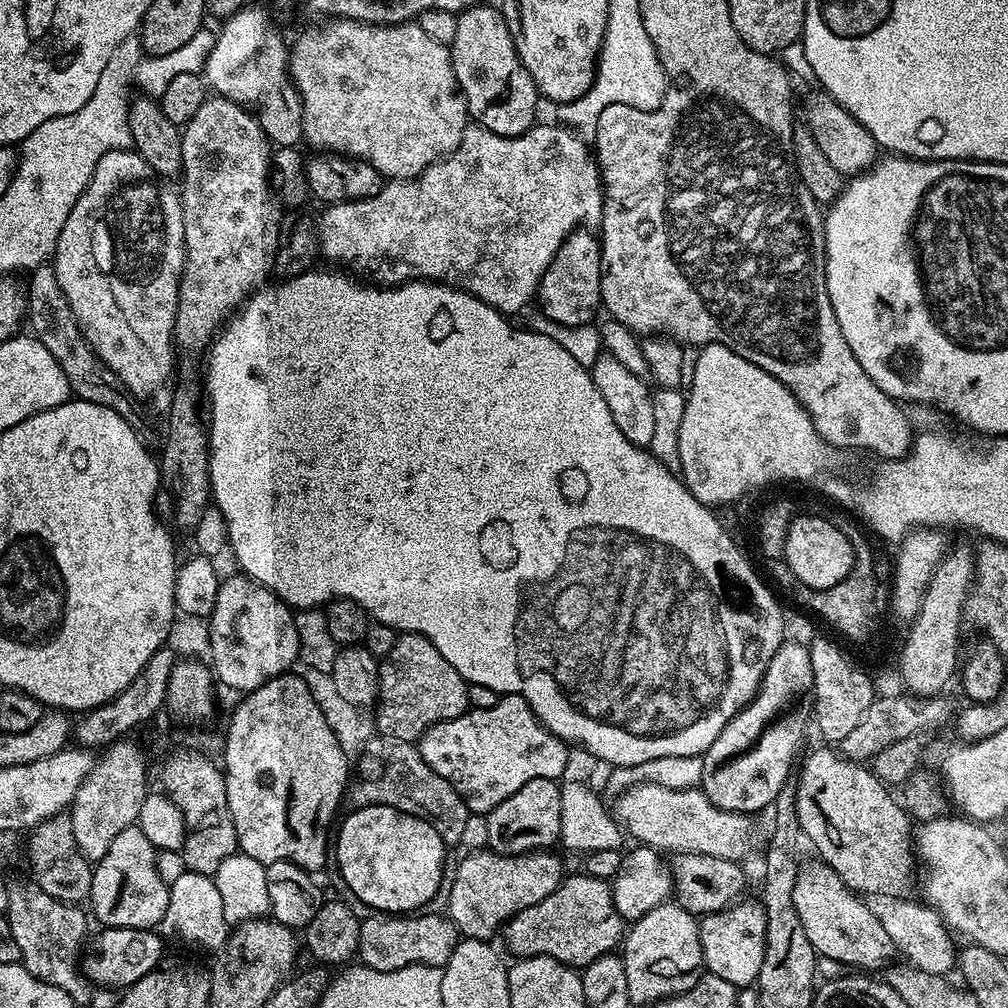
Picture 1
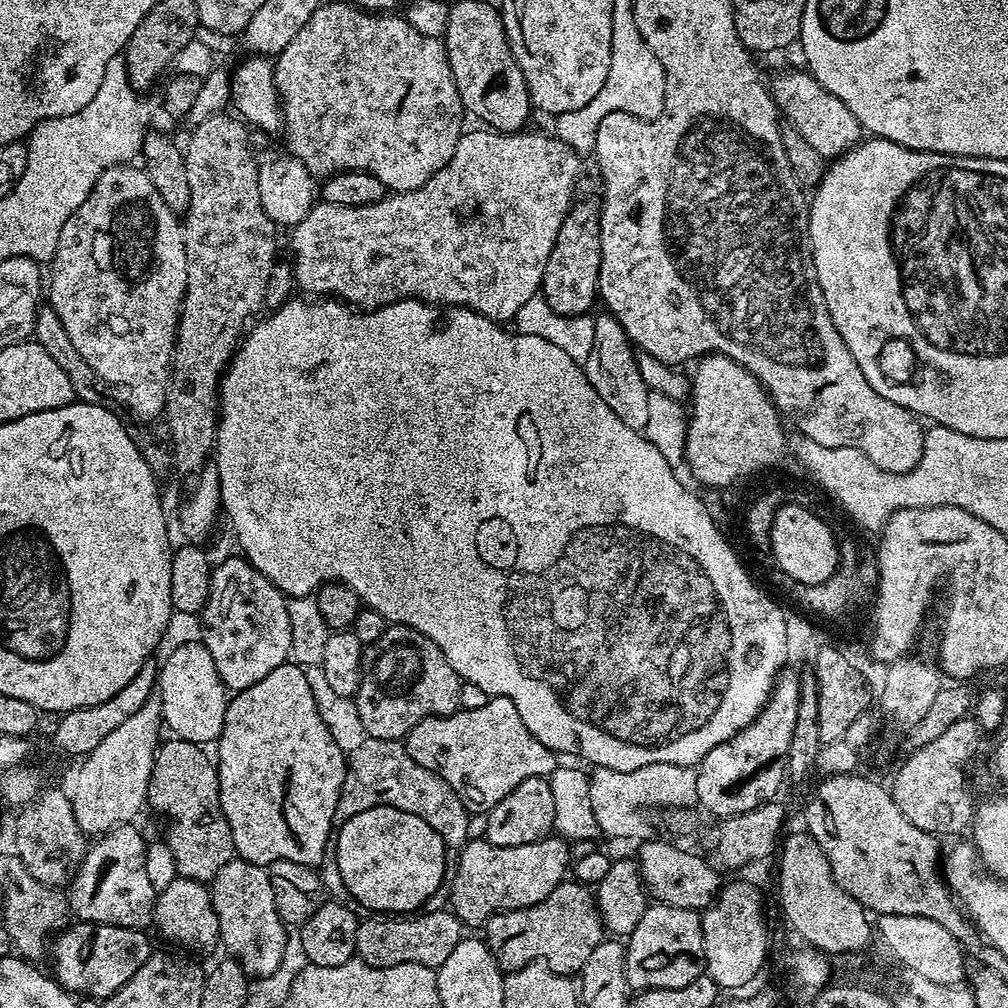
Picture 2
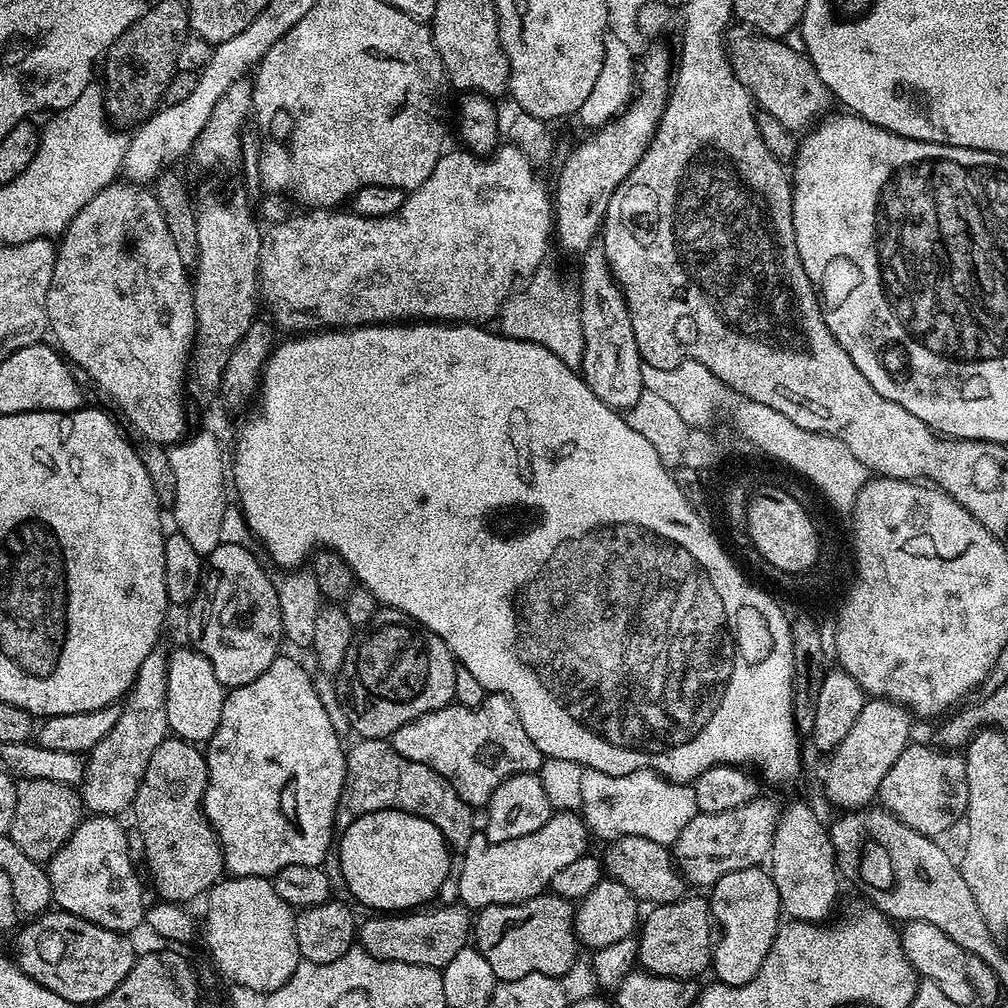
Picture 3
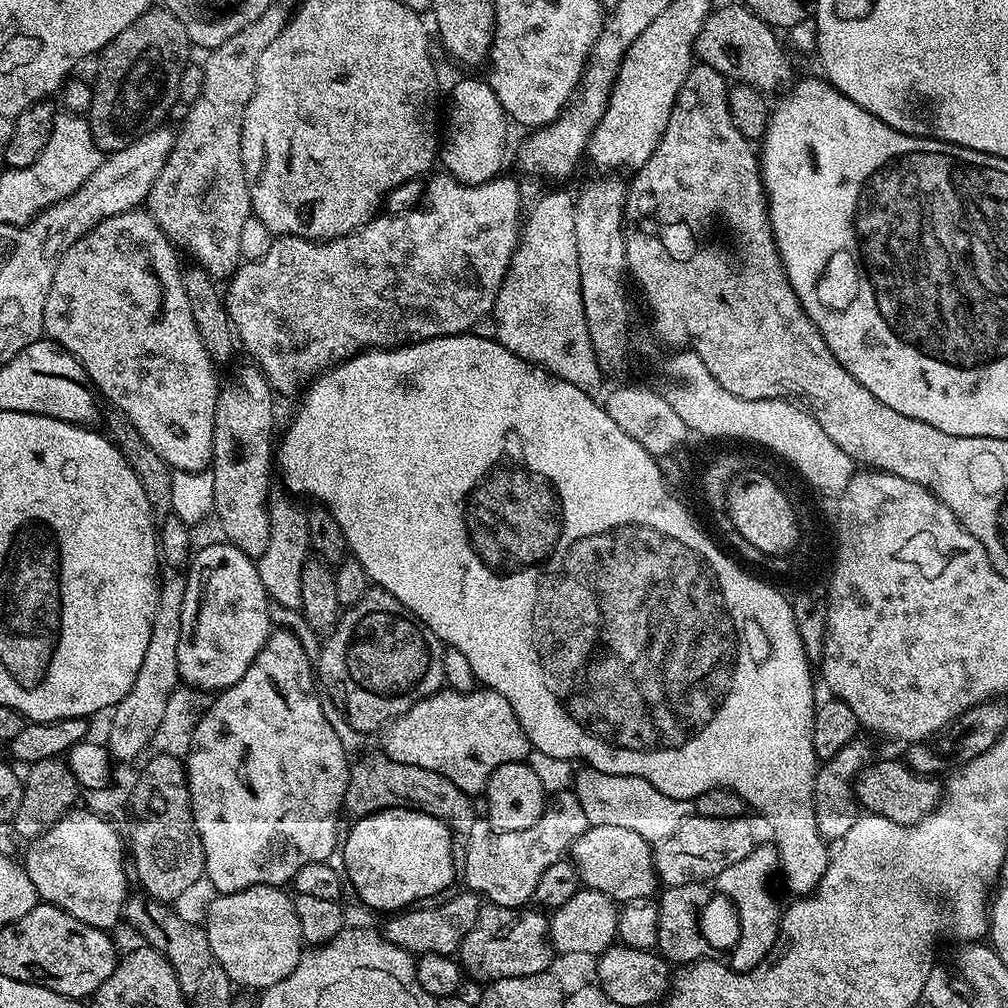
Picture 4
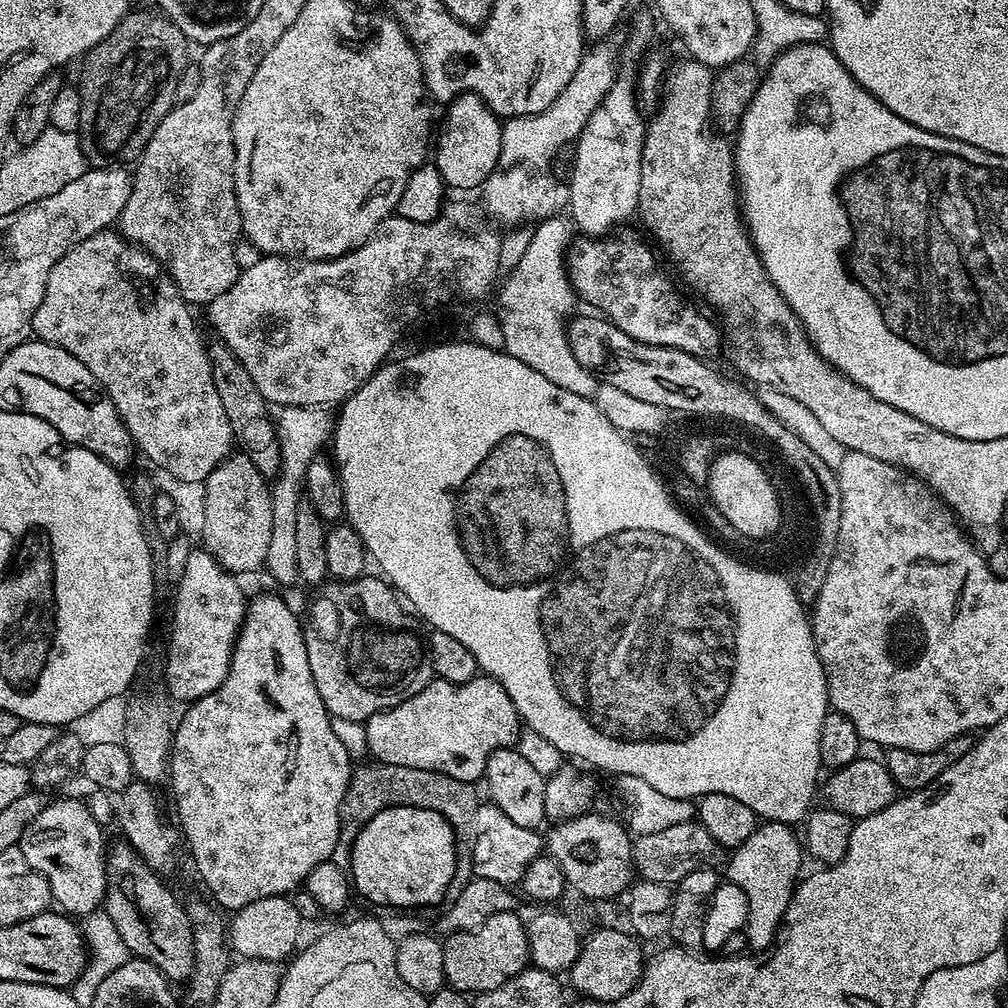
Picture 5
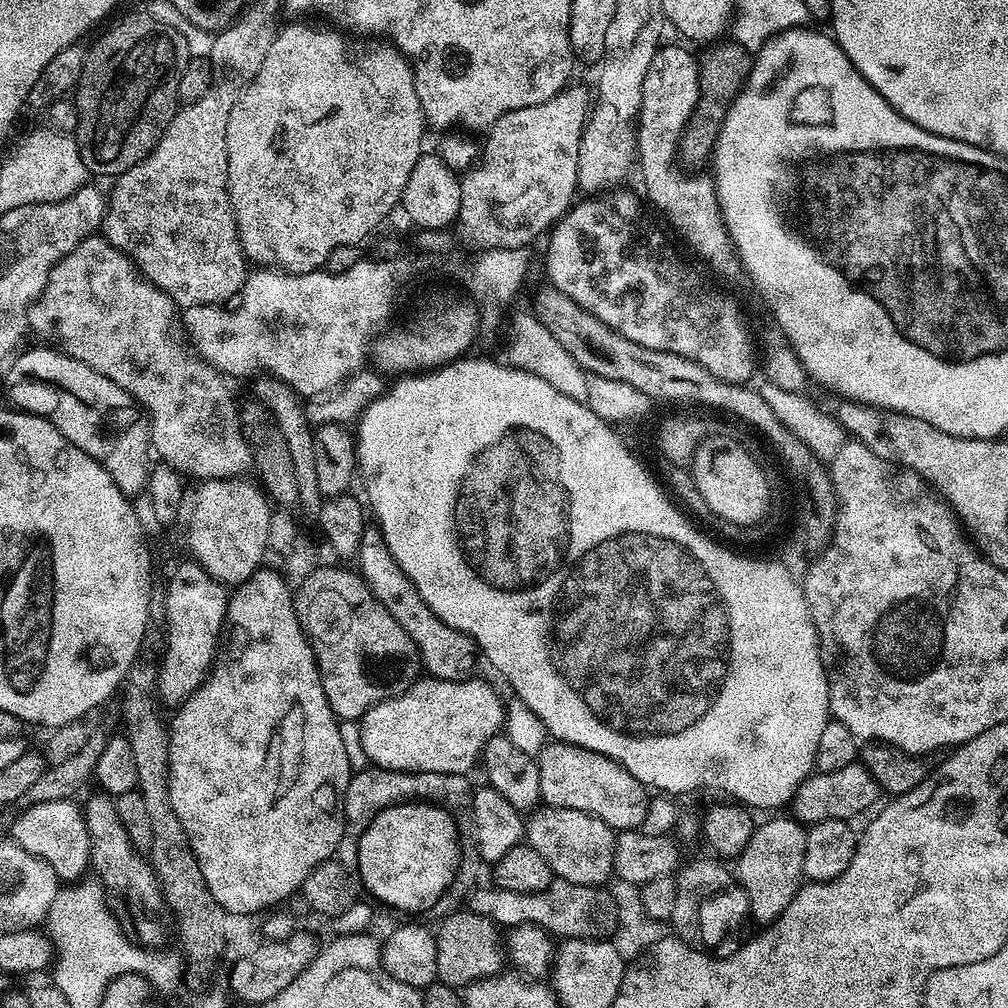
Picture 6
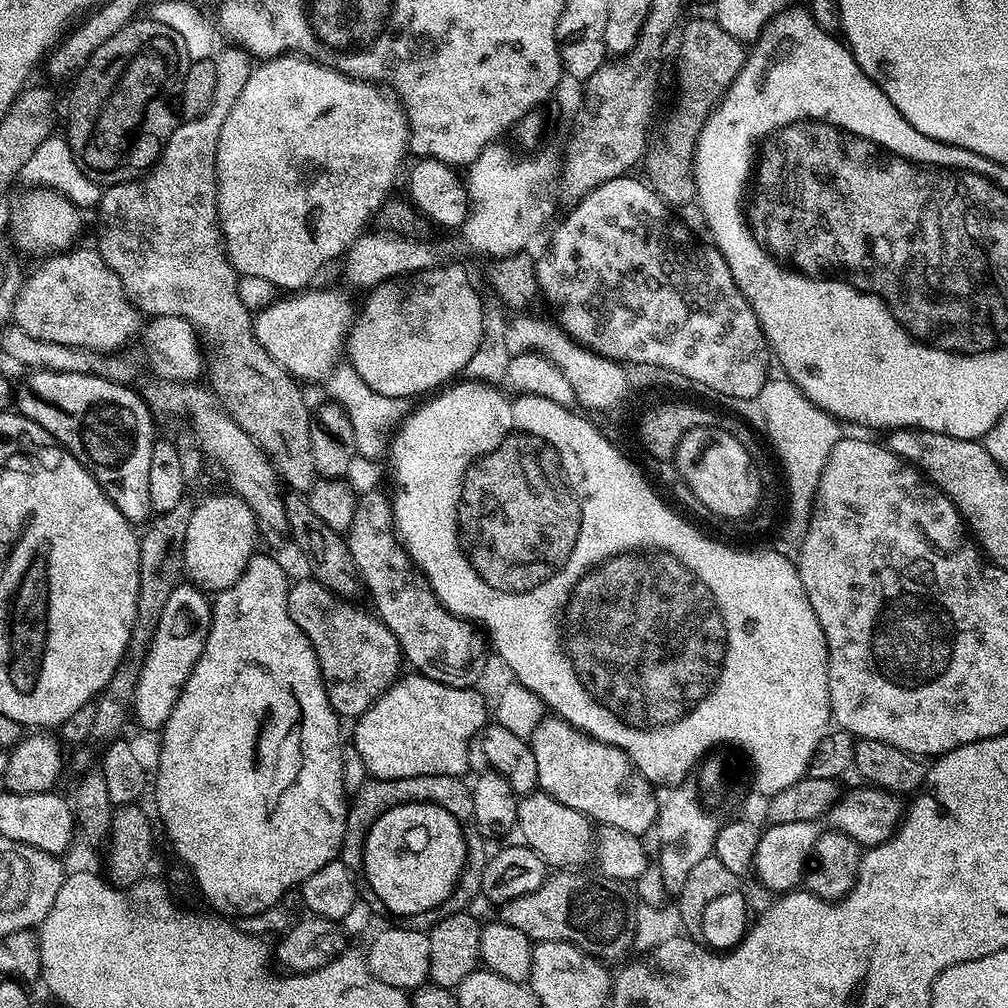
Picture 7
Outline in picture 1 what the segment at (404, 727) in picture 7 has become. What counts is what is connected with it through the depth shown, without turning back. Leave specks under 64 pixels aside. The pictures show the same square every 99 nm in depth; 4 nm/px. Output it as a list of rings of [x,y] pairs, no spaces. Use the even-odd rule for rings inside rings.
[[[511,694],[501,695],[498,703],[489,708],[472,708],[458,718],[432,725],[420,737],[418,747],[426,766],[458,790],[472,814],[494,811],[534,778],[563,777],[570,749],[541,724],[521,696]]]

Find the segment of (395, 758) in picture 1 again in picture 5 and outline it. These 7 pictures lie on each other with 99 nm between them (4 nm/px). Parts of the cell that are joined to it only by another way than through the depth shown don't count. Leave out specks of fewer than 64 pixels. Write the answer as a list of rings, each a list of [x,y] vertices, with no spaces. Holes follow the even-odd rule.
[[[364,762],[353,767],[340,807],[340,833],[338,842],[332,851],[332,863],[345,870],[351,869],[354,842],[366,826],[366,822],[374,818],[374,814],[382,814],[382,810],[398,806],[410,806],[411,808],[423,806],[426,810],[434,810],[442,814],[442,818],[446,818],[446,822],[452,828],[452,833],[456,835],[457,845],[464,846],[456,853],[454,878],[444,895],[444,900],[448,904],[453,904],[462,895],[462,890],[466,890],[466,886],[470,886],[470,882],[474,879],[472,850],[468,845],[471,845],[475,834],[474,816],[482,803],[482,797],[476,793],[476,787],[475,783],[467,784],[450,774],[442,774],[434,770],[418,770],[414,766]]]

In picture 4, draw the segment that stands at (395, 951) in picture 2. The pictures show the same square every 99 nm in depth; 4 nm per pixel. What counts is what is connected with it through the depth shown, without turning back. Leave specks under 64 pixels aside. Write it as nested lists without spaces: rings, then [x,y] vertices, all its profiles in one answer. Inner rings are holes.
[[[461,890],[457,896],[451,896],[444,898],[449,898],[449,900],[441,899],[439,902],[429,903],[427,906],[413,906],[389,915],[385,919],[388,921],[382,925],[384,937],[394,946],[420,956],[429,956],[430,954],[452,956],[459,953],[460,943],[464,941],[466,934],[470,934],[470,930],[476,928],[476,924],[480,921],[482,900],[475,892],[467,890]]]

